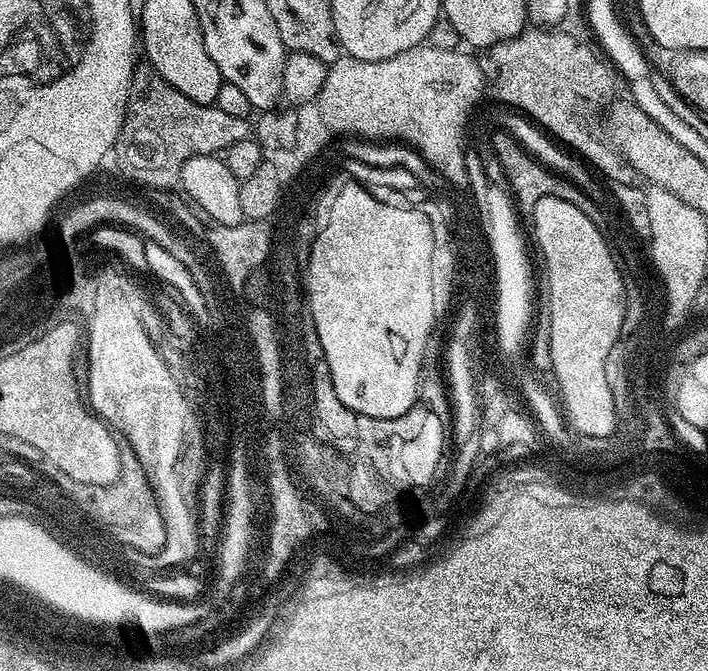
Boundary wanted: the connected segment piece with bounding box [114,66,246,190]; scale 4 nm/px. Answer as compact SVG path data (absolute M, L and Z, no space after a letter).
M140 66L132 73L130 90L128 91L128 105L124 111L124 121L120 132L116 136L114 145L114 157L119 175L125 181L136 184L145 184L149 190L168 190L171 184L175 185L180 178L180 171L190 158L195 156L215 156L223 153L234 142L245 139L246 126L234 126L230 120L233 117L218 110L211 104L199 104L186 94L174 90L162 77L151 68L151 66Z

